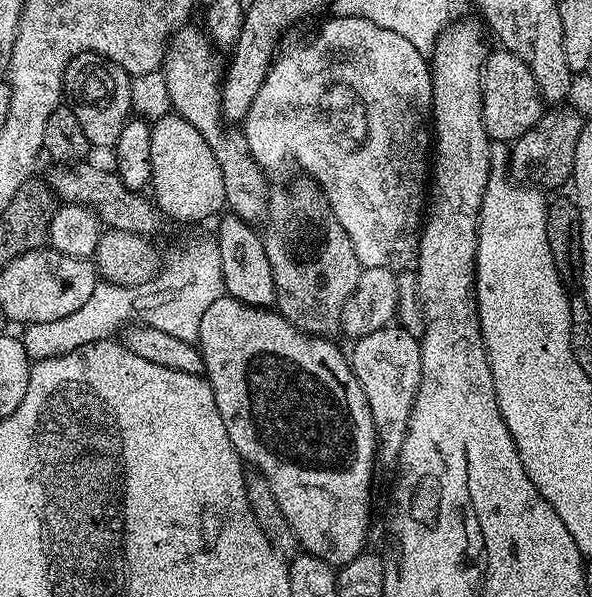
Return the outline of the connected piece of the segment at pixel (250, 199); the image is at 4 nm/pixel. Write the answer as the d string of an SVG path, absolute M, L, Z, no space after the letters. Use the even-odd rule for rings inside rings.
M186 24L173 35L165 52L163 73L170 93L170 104L180 118L189 121L199 130L218 160L222 169L225 205L236 218L250 224L264 223L269 217L270 179L266 171L253 159L247 148L244 133L232 134L221 117L221 89L223 62L213 55L215 49L204 29L196 30L193 24Z

